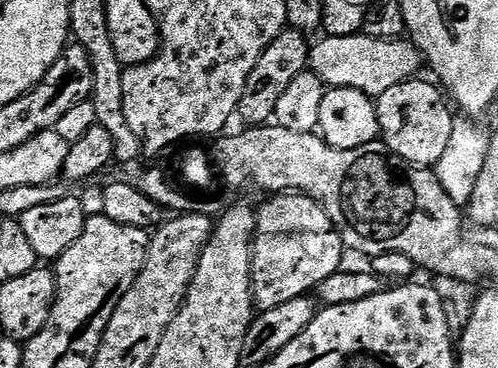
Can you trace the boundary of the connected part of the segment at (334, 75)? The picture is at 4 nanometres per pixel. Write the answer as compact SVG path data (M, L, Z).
M365 33L353 36L320 37L319 43L311 46L309 69L324 82L328 88L353 88L365 92L371 98L378 100L389 88L397 88L397 84L412 81L421 66L421 55L415 43L403 38L374 38Z

